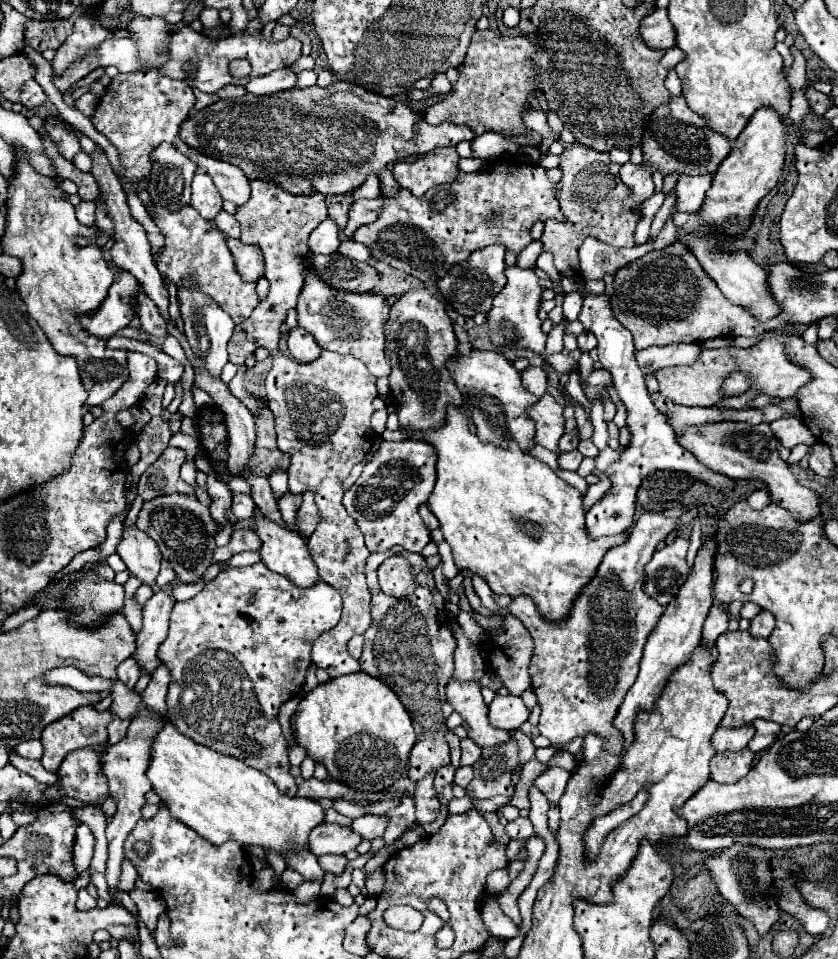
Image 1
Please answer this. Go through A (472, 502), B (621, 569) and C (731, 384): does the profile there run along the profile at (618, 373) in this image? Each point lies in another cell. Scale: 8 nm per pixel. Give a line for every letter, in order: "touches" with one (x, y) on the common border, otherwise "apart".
A: touches (598, 537)
B: touches (633, 523)
C: apart

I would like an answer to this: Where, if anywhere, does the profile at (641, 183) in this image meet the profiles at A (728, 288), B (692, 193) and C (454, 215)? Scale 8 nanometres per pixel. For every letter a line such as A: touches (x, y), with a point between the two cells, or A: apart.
A: apart
B: apart
C: apart

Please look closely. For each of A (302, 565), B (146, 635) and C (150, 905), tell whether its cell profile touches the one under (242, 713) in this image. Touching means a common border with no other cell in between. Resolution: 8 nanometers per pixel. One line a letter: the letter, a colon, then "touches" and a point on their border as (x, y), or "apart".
A: touches (286, 577)
B: touches (166, 636)
C: apart

